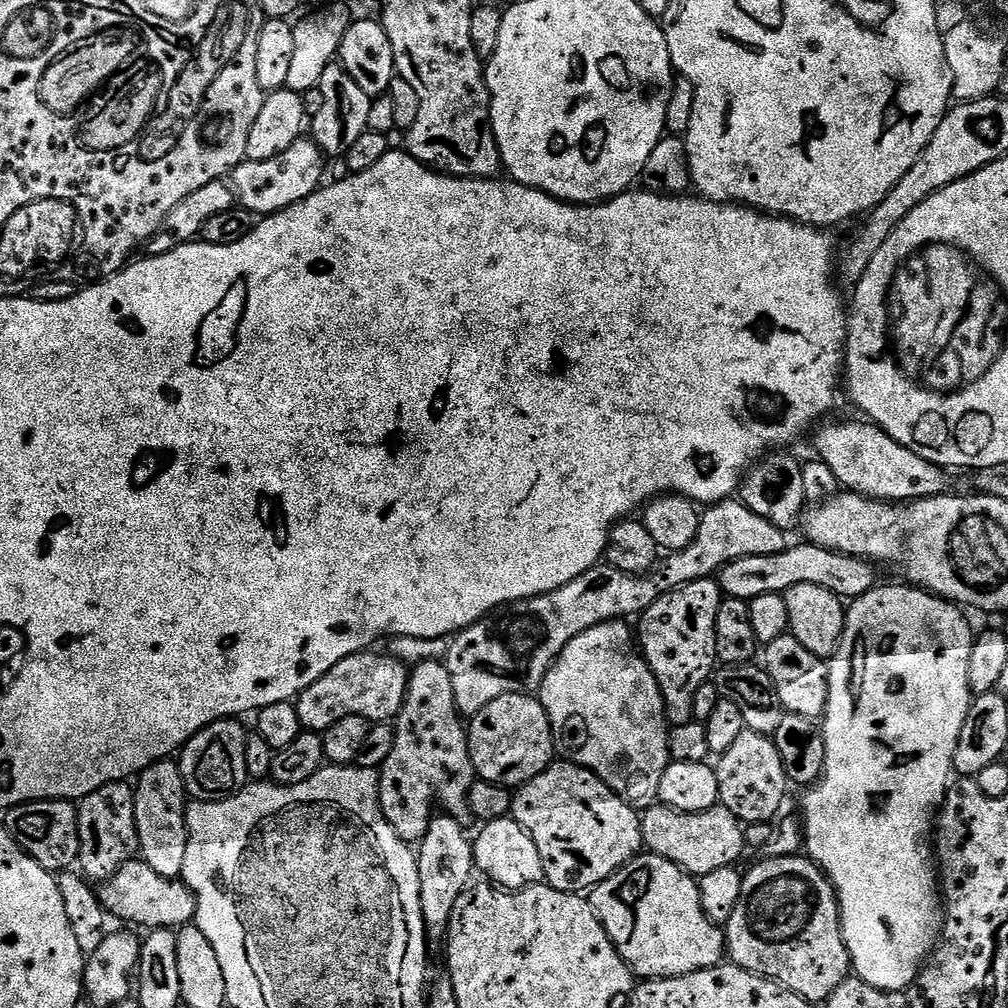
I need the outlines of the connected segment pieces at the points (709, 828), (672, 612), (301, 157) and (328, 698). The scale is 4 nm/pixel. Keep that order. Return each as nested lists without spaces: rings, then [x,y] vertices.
[[[657,802],[643,809],[640,829],[644,839],[643,847],[651,855],[674,862],[693,878],[733,867],[737,863],[736,859],[746,852],[745,825],[722,806],[702,810],[698,814],[686,814]]]
[[[715,579],[695,580],[665,592],[639,617],[638,648],[662,690],[664,719],[672,728],[693,723],[694,694],[709,683],[717,667],[714,618],[721,599]]]
[[[311,138],[295,140],[290,150],[282,150],[269,160],[244,159],[230,173],[230,183],[236,194],[239,207],[251,212],[257,218],[272,216],[286,210],[306,198],[310,198],[325,183],[324,151]]]
[[[365,650],[350,654],[350,658],[342,658],[338,666],[330,666],[318,682],[314,682],[306,691],[296,697],[294,703],[298,710],[298,722],[301,729],[306,732],[318,732],[323,734],[334,726],[334,722],[342,722],[342,718],[357,716],[369,722],[392,722],[400,715],[404,699],[408,693],[409,665],[397,660],[391,654],[376,652],[377,650]]]

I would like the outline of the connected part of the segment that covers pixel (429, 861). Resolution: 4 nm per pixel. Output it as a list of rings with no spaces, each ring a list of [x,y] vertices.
[[[447,814],[433,815],[424,839],[419,841],[416,852],[418,866],[418,882],[420,883],[420,901],[422,902],[422,918],[424,934],[429,945],[443,945],[448,934],[448,923],[454,914],[454,902],[469,887],[474,873],[474,844],[464,833],[459,819]]]

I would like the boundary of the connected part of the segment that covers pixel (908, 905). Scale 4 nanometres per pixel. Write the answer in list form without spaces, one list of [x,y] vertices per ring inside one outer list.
[[[877,586],[872,591],[867,592],[865,596],[857,596],[855,600],[847,605],[846,615],[844,617],[844,633],[840,639],[839,646],[836,647],[836,653],[827,661],[828,666],[828,701],[826,702],[826,710],[822,717],[822,731],[825,740],[825,768],[821,772],[820,779],[816,781],[803,794],[804,805],[798,809],[799,815],[802,817],[802,827],[804,829],[804,848],[806,849],[807,859],[813,864],[818,865],[823,870],[828,881],[836,890],[836,897],[840,903],[840,929],[844,935],[844,941],[848,947],[848,953],[852,959],[852,972],[861,980],[865,980],[870,986],[874,986],[883,992],[900,992],[903,988],[909,988],[916,981],[916,977],[920,975],[922,965],[932,955],[944,930],[944,909],[942,907],[942,892],[938,887],[938,864],[934,859],[934,848],[930,843],[930,837],[934,832],[934,825],[938,820],[938,813],[944,803],[944,797],[948,795],[950,787],[950,779],[948,775],[953,775],[954,769],[954,750],[957,749],[958,734],[962,730],[962,722],[966,722],[966,714],[970,710],[974,699],[974,693],[970,690],[970,650],[974,643],[974,635],[972,636],[972,628],[968,625],[968,620],[963,616],[961,609],[957,605],[927,591],[921,590],[916,586],[900,586],[904,588],[883,588]]]

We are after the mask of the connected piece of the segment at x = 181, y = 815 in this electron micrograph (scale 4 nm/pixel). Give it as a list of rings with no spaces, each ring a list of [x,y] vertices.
[[[169,758],[150,765],[135,781],[134,791],[136,793],[134,818],[138,826],[140,843],[139,859],[143,860],[146,866],[150,866],[154,874],[175,880],[180,876],[182,862],[186,862],[188,841],[186,818],[189,801],[186,799],[186,789],[179,763]]]

